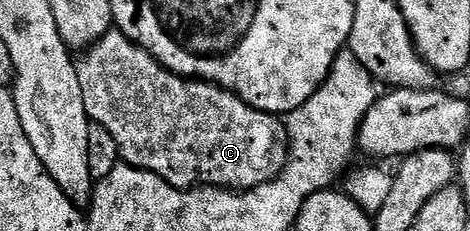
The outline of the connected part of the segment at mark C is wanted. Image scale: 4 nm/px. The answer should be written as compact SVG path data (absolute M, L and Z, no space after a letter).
M114 27L108 33L104 33L93 45L80 54L76 62L79 75L79 87L83 90L83 107L87 111L90 122L94 125L107 127L111 131L111 139L115 139L115 147L119 147L119 155L124 164L132 165L134 169L151 171L159 175L162 181L171 183L176 189L192 189L194 187L216 187L218 189L254 189L268 181L276 181L289 162L289 143L285 136L285 126L280 116L264 113L255 107L251 107L243 99L239 99L231 91L220 89L218 85L212 85L209 81L199 81L191 77L180 77L172 73L167 67L163 67L142 45L138 45Z

